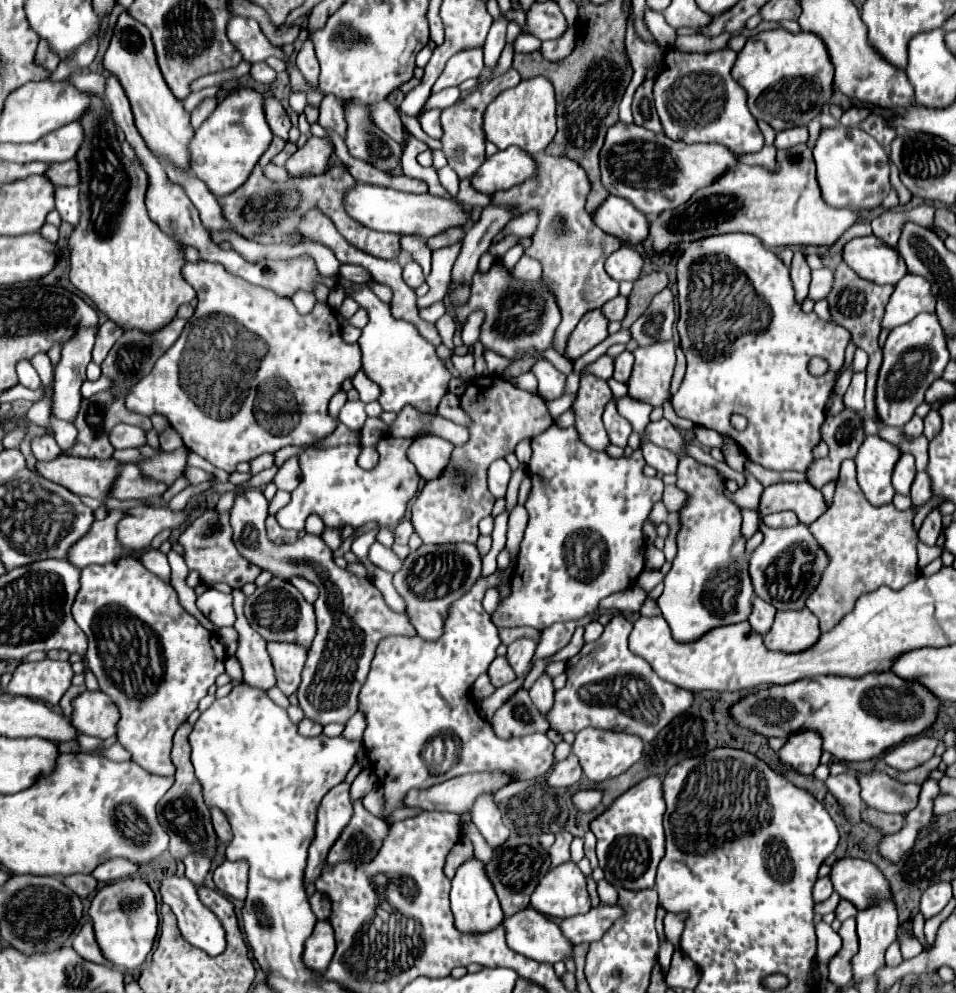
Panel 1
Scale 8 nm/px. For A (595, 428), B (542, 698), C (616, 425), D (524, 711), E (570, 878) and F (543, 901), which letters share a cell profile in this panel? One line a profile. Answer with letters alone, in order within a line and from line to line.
A
B
C
D
E F

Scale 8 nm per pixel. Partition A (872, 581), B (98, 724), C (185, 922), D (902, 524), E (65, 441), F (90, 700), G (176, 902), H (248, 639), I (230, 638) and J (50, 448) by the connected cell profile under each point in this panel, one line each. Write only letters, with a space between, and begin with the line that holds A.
A D
B F
C G
E
H
I
J

